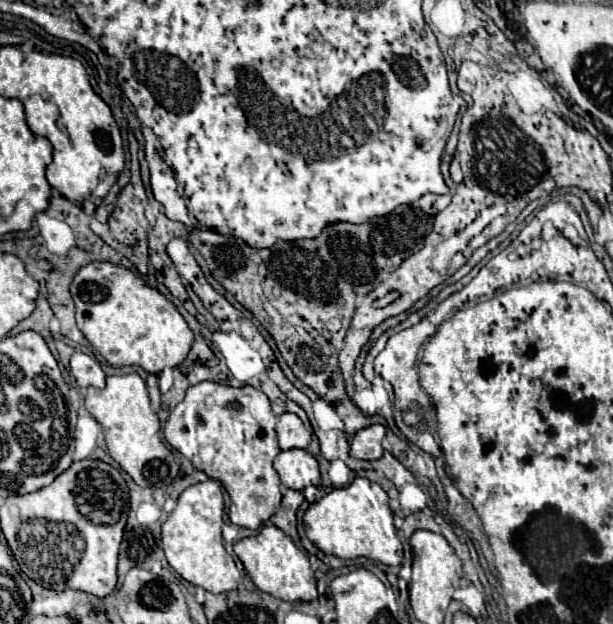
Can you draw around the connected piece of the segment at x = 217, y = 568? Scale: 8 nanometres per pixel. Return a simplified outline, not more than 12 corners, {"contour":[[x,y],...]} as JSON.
{"contour":[[222,485],[180,493],[162,523],[174,571],[210,593],[234,591]]}

